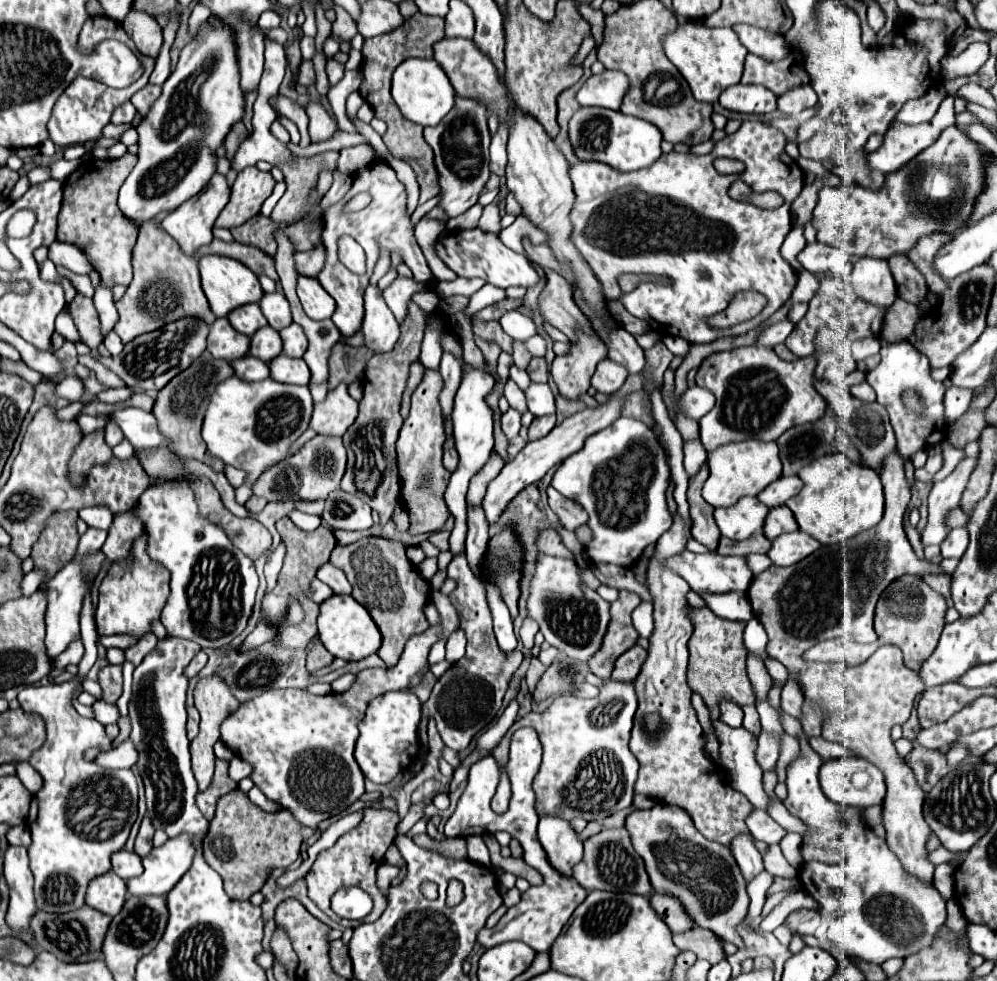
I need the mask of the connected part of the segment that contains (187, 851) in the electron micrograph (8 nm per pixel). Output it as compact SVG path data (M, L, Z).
M177 835L173 839L167 839L165 845L153 847L151 853L143 857L143 867L145 867L143 875L127 881L129 895L161 895L161 893L171 891L193 863L193 857L195 857L193 841L195 841L195 835Z

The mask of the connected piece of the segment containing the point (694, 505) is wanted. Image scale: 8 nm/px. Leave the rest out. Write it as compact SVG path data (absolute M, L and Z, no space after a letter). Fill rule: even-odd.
M707 463L699 469L699 473L695 477L691 477L689 481L689 491L687 491L687 501L689 501L689 513L693 519L693 527L691 527L691 535L693 539L697 539L699 543L703 543L709 551L715 551L717 543L719 543L719 529L717 523L713 519L713 507L701 497L701 489L703 483L709 477L709 467Z

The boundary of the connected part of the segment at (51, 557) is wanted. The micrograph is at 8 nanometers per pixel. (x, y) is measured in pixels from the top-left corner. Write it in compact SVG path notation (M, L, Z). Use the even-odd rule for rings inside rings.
M77 511L55 513L33 547L31 557L35 559L35 567L47 569L49 579L55 571L59 571L59 567L73 559L77 543Z

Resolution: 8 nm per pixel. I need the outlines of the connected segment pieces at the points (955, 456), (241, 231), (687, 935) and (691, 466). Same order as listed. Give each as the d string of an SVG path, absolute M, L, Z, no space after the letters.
M947 443L947 447L945 447L945 465L943 465L943 469L933 477L933 481L945 479L945 477L957 467L957 463L959 463L963 457L965 457L963 451L955 451L955 447L951 447L951 443Z
M257 215L257 217L249 219L247 223L231 229L235 241L259 247L267 255L275 255L275 251L277 251L273 231L275 231L275 223L269 217L263 217L263 215Z
M691 927L685 933L673 933L673 941L677 943L679 949L693 951L697 955L697 959L707 959L711 965L725 959L721 941L717 939L717 935L713 935L707 929Z
M699 439L685 441L683 451L685 451L685 469L687 469L689 477L691 477L691 475L695 475L699 465L703 465L707 461L707 451L705 451L705 447L703 447L703 443Z

